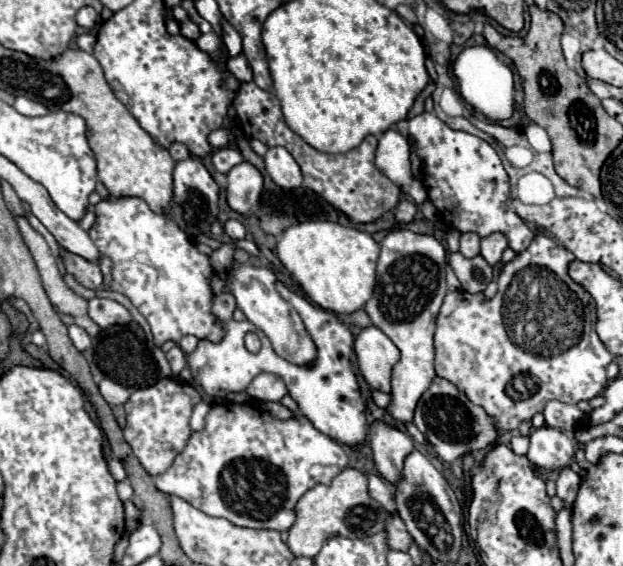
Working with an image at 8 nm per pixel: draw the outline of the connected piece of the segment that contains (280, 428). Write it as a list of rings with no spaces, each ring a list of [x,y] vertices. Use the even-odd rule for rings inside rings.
[[[216,403],[206,415],[204,429],[190,435],[170,469],[156,475],[154,483],[162,493],[176,495],[206,515],[224,517],[240,527],[288,531],[296,519],[296,501],[314,485],[330,483],[346,467],[348,455],[340,443],[320,433],[306,417],[282,421],[250,404]]]

